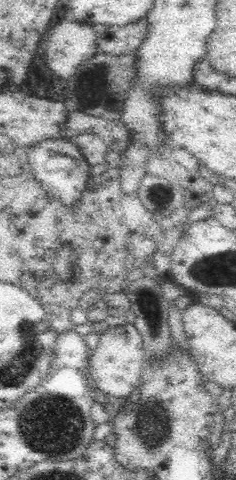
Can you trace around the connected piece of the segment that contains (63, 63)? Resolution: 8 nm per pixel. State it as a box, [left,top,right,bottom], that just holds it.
[46,21,99,79]

